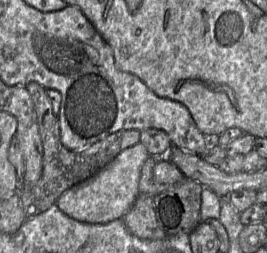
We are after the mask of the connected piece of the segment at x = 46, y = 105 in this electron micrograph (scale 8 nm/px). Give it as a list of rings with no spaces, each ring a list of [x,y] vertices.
[[[37,82],[26,85],[35,108],[36,120],[43,145],[42,175],[33,186],[19,183],[19,197],[27,217],[34,217],[46,211],[67,189],[85,181],[111,162],[121,151],[140,142],[140,131],[129,129],[115,132],[89,148],[75,152],[66,148],[60,138],[58,117],[54,114],[46,89]]]

